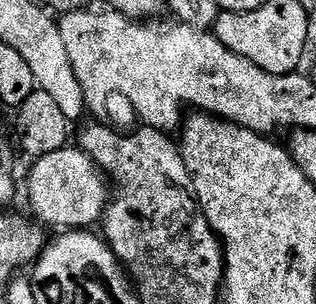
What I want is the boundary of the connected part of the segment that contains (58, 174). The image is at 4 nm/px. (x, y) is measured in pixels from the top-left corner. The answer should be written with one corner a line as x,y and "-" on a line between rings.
65,146
62,150
54,150
54,154
46,154
35,161
32,173
28,176
28,200
32,203
32,212
41,225
56,230
88,230
92,223
99,221
104,208
110,199
105,177
94,161
78,146

